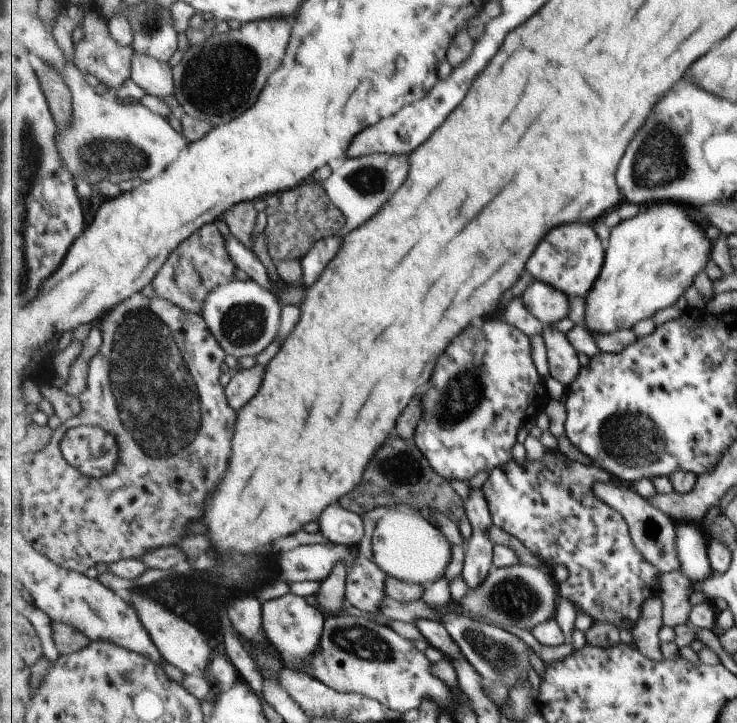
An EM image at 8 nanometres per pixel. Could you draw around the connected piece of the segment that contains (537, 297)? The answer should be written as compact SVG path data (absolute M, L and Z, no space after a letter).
M534 279L521 296L525 306L546 326L557 324L568 318L569 296L557 290L557 287Z

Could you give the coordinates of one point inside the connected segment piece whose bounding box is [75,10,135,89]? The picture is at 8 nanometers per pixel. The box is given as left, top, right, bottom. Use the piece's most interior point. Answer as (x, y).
(99, 54)

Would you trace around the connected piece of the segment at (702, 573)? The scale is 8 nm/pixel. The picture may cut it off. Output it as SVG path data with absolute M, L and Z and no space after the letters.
M676 522L677 550L679 550L679 562L681 572L691 582L705 582L714 573L708 560L708 543L701 525L693 522Z

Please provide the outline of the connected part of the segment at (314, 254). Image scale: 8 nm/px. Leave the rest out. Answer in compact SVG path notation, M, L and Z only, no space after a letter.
M329 236L317 240L309 252L301 260L303 270L303 282L306 286L311 285L318 278L321 271L340 248L341 239L336 236Z

